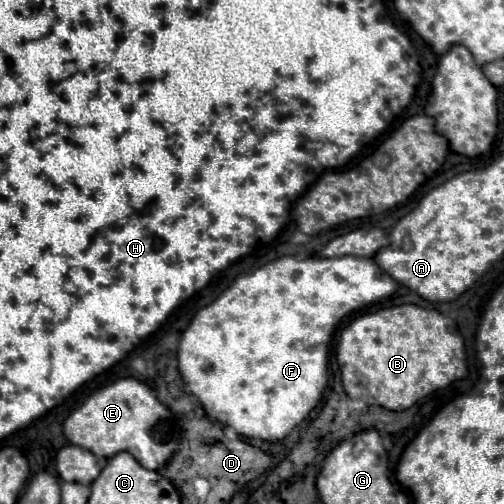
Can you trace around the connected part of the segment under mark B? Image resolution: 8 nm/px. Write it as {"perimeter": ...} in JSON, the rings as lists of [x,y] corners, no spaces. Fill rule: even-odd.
{"perimeter":[[[414,304],[384,308],[350,322],[340,334],[336,358],[350,398],[394,412],[408,410],[420,398],[468,374],[464,340],[456,322],[438,310],[424,310]]]}

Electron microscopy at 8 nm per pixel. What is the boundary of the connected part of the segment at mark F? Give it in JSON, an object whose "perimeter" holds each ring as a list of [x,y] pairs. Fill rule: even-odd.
{"perimeter":[[[284,256],[284,258],[278,258],[274,262],[268,262],[266,266],[258,268],[250,274],[242,274],[212,304],[198,310],[198,314],[192,318],[190,326],[182,334],[182,340],[180,340],[180,346],[178,346],[178,370],[182,374],[186,392],[198,398],[198,402],[202,404],[202,408],[206,410],[210,420],[214,420],[222,426],[234,428],[236,434],[240,434],[244,438],[260,438],[260,440],[270,440],[270,442],[284,440],[290,434],[290,430],[294,426],[298,426],[310,414],[310,410],[322,400],[322,394],[324,394],[326,384],[328,384],[326,362],[328,362],[328,342],[332,338],[332,330],[338,326],[338,322],[346,314],[350,314],[354,310],[360,310],[360,308],[364,308],[372,302],[378,302],[382,298],[388,298],[396,288],[398,288],[398,284],[384,270],[380,270],[372,258],[358,258],[358,256],[304,258],[304,260],[298,260],[294,256]]]}

